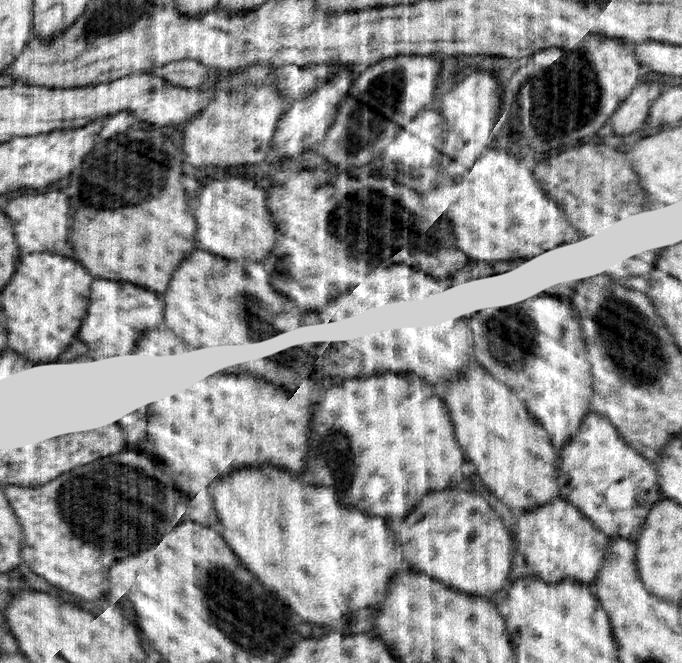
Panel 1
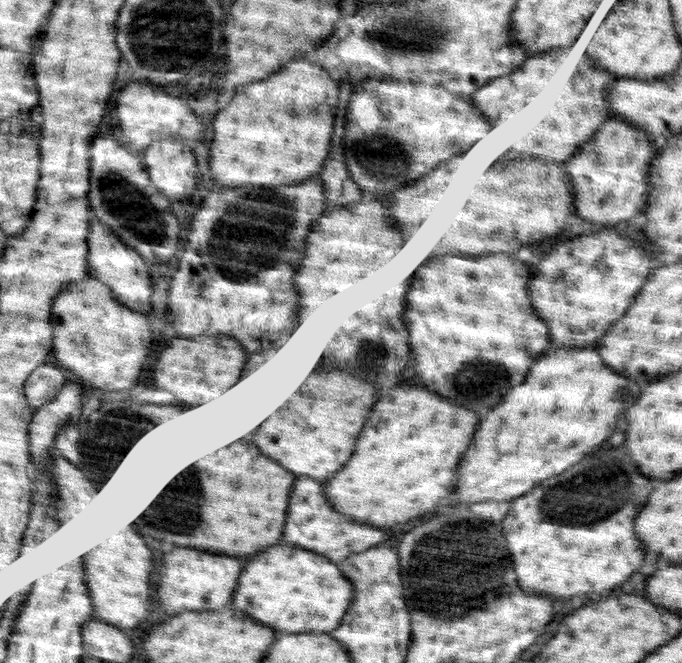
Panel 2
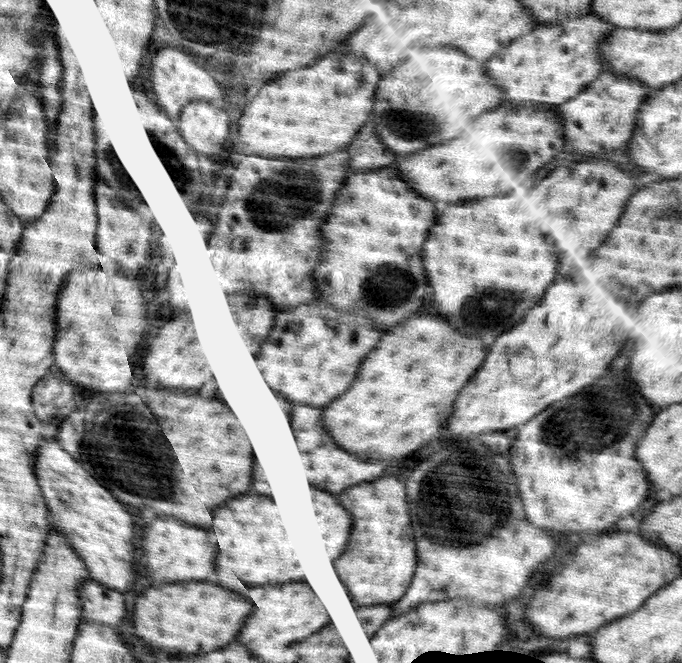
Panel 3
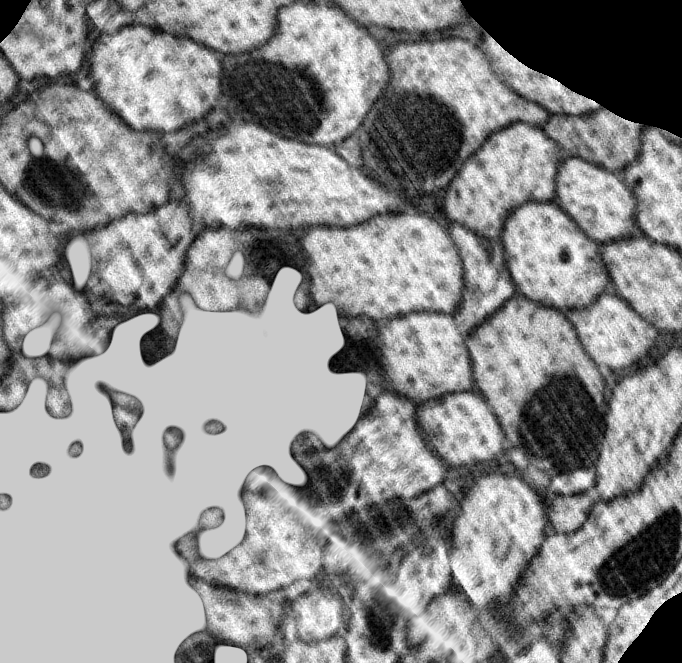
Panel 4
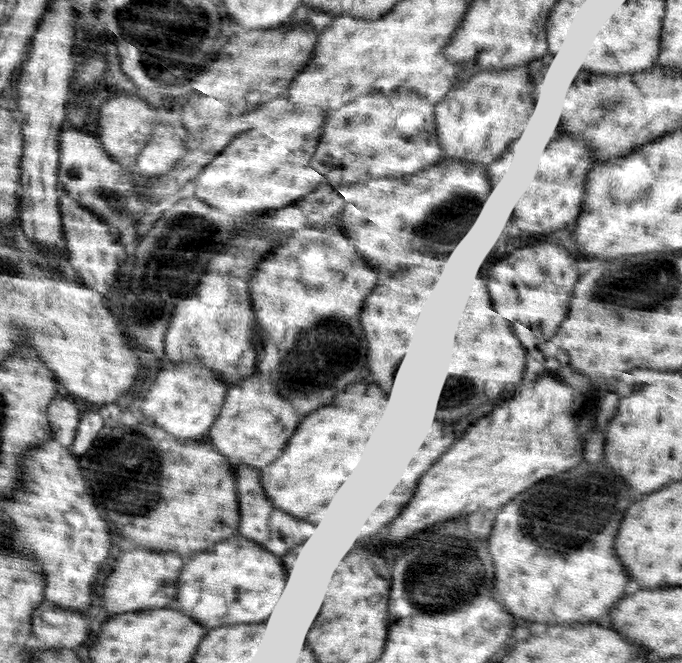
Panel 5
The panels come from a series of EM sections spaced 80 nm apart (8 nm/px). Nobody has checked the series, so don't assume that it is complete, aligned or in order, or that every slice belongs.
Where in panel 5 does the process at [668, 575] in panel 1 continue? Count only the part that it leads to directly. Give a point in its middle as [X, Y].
[621, 33]

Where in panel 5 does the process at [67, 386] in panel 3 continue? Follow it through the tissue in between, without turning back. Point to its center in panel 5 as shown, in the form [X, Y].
[64, 416]

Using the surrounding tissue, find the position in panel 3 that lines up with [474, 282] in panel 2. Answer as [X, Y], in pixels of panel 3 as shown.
[499, 215]

